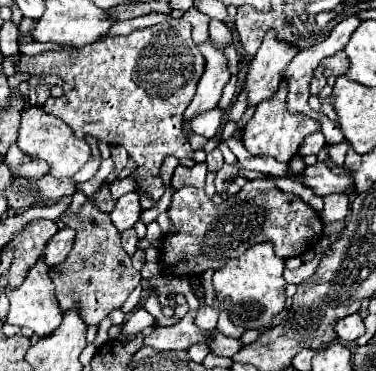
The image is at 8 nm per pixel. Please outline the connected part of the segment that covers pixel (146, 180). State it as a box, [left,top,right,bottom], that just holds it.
[16,19,204,207]

